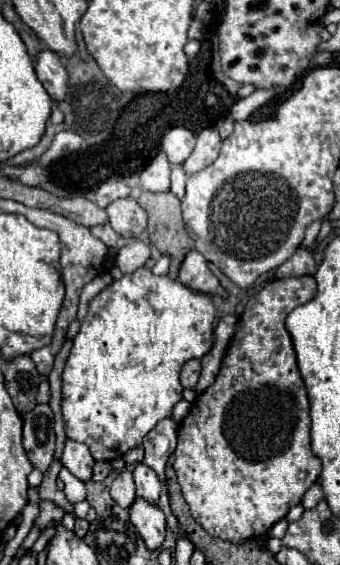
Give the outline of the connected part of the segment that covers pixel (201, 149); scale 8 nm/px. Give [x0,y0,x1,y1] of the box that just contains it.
[183,127,221,175]

